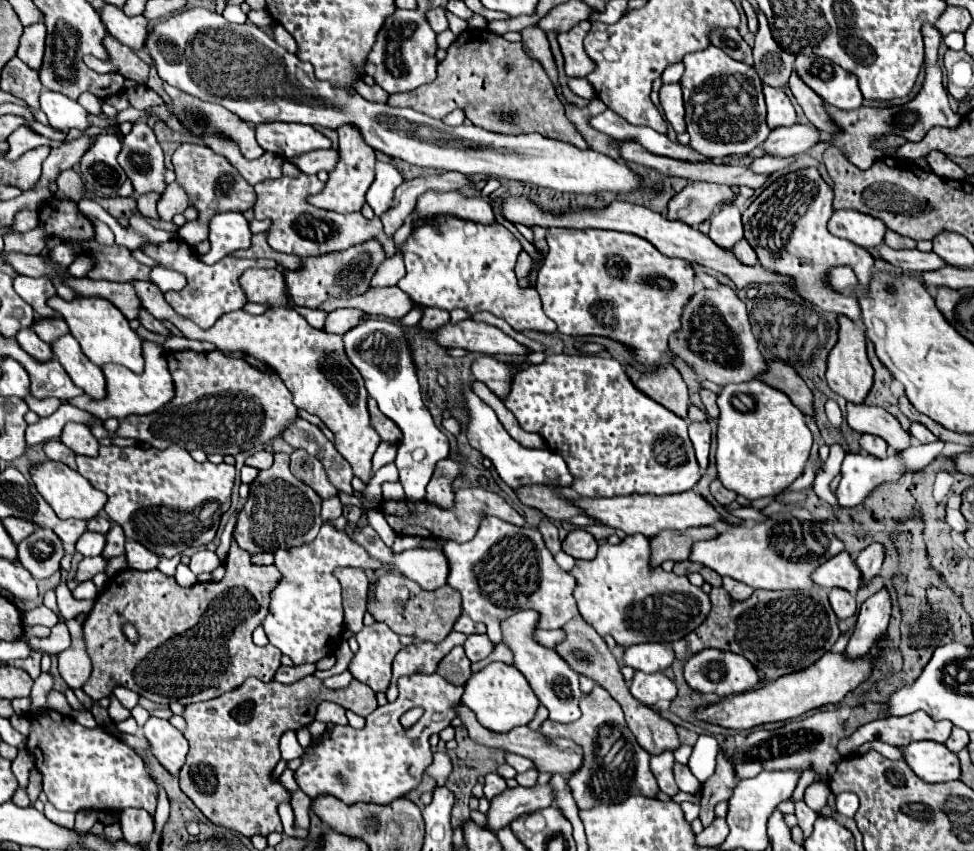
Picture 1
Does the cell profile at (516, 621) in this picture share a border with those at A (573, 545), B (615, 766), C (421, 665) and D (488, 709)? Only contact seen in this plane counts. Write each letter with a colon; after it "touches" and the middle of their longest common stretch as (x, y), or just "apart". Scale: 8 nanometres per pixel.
A: apart
B: touches (573, 720)
C: apart
D: touches (528, 683)

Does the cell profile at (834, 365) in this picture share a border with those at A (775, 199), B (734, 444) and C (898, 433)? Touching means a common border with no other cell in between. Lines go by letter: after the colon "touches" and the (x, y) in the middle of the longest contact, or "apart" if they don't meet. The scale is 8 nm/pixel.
A: touches (851, 320)
B: apart
C: touches (854, 403)

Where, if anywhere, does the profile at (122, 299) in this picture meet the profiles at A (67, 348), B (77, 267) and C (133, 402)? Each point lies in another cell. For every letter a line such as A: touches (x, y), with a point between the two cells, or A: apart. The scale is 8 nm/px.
A: apart
B: touches (74, 277)
C: apart

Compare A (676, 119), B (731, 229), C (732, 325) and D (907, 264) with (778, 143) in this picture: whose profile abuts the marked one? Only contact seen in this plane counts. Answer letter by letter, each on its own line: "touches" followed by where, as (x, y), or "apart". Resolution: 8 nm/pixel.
A: apart
B: apart
C: apart
D: apart

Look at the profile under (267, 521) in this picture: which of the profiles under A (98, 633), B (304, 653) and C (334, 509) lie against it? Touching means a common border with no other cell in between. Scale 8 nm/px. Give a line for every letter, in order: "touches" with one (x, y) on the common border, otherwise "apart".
A: touches (241, 548)
B: touches (303, 544)
C: touches (320, 511)

